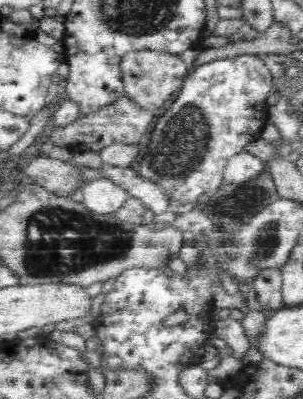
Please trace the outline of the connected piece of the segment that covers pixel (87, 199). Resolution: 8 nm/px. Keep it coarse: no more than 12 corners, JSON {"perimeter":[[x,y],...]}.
{"perimeter":[[110,178],[96,179],[82,204],[112,214],[129,196]]}

